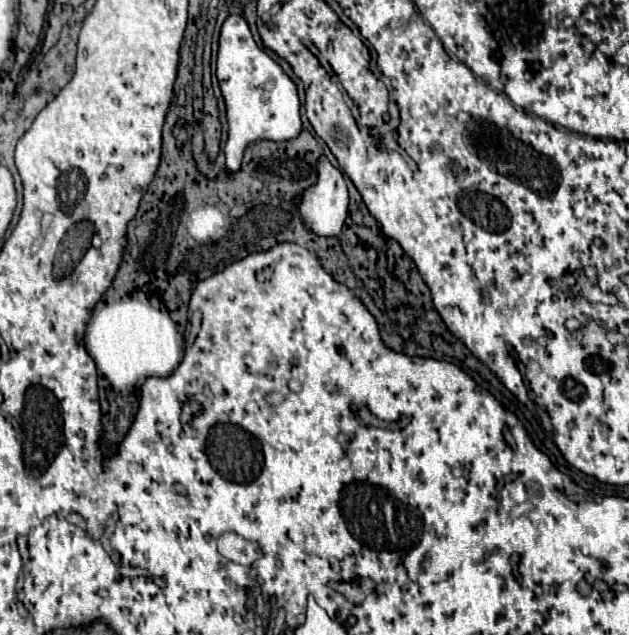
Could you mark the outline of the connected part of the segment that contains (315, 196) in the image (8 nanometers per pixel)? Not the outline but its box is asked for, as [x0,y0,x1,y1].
[298,157,348,235]

